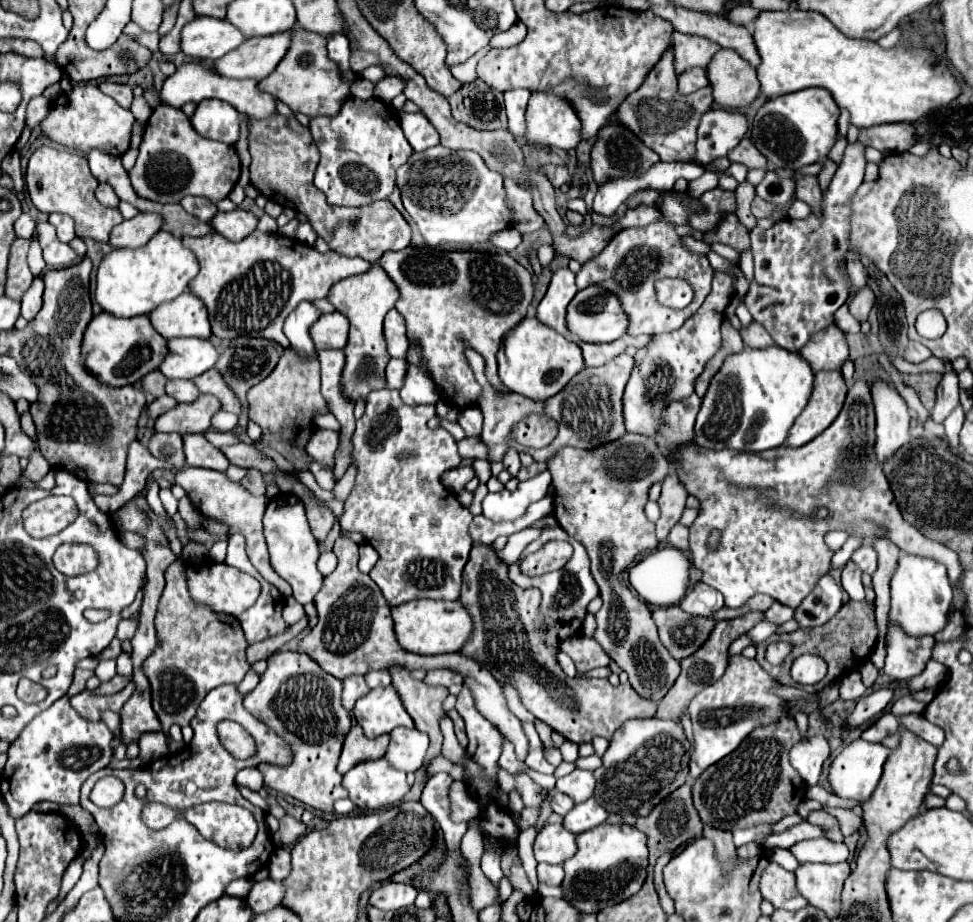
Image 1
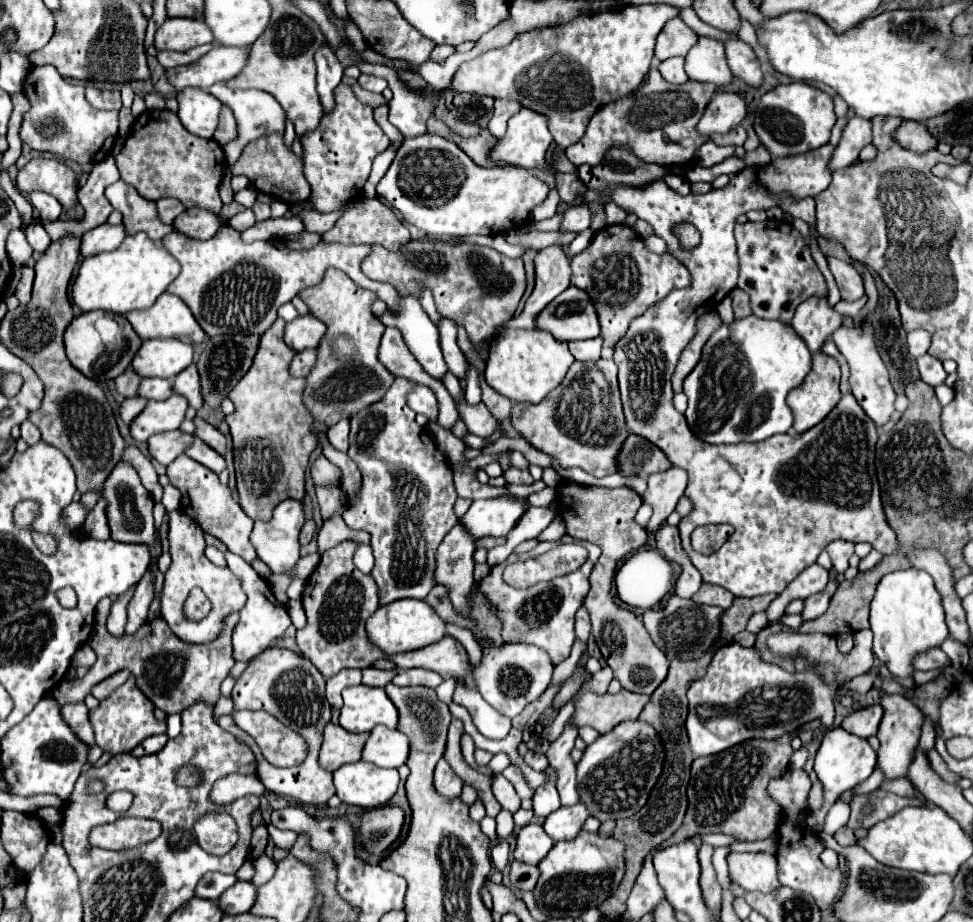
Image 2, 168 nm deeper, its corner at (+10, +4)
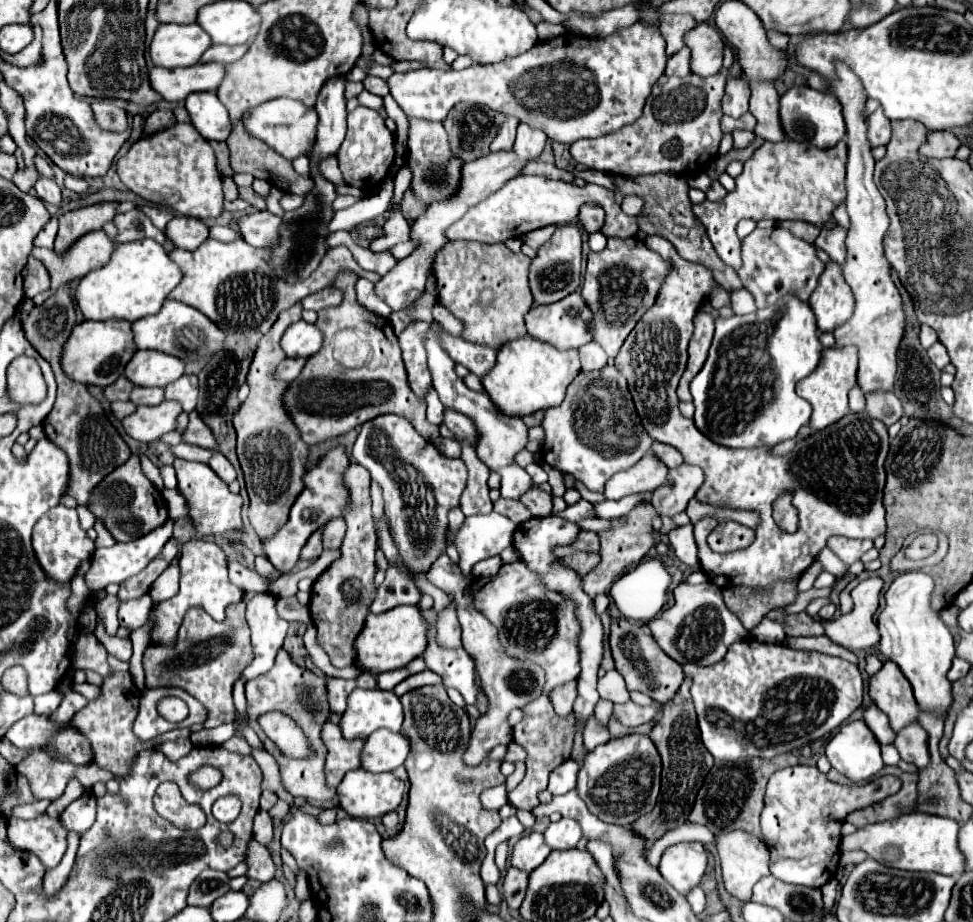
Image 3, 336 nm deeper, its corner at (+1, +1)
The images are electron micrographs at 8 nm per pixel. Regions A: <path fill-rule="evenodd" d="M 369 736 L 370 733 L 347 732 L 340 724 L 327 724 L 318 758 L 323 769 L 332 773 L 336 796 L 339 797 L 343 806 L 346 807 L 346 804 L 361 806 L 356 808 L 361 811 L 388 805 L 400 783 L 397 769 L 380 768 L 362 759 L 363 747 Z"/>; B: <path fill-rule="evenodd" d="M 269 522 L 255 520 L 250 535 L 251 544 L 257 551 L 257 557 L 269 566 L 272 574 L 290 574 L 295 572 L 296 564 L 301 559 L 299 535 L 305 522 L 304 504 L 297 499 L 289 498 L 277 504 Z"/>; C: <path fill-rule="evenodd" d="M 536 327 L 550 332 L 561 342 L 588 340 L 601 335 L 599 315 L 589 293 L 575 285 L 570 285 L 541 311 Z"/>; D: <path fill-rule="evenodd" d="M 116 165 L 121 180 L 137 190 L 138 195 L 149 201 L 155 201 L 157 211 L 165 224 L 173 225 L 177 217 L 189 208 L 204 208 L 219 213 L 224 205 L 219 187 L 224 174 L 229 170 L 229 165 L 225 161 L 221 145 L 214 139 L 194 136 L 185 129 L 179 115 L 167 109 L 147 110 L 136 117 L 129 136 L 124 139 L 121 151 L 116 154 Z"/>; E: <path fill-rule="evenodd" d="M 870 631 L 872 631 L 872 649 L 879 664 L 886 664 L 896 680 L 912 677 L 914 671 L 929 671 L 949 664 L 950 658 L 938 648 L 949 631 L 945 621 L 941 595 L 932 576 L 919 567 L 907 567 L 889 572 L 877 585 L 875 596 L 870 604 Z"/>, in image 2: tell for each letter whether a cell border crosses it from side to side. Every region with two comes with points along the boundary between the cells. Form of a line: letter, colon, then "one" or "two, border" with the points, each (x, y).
A: two, border (361, 759), (344, 763), (332, 773)
B: one
C: one
D: two, border (155, 201), (160, 197), (170, 196), (178, 199), (186, 208)
E: two, border (937, 647), (928, 647), (920, 651), (910, 662), (914, 670)

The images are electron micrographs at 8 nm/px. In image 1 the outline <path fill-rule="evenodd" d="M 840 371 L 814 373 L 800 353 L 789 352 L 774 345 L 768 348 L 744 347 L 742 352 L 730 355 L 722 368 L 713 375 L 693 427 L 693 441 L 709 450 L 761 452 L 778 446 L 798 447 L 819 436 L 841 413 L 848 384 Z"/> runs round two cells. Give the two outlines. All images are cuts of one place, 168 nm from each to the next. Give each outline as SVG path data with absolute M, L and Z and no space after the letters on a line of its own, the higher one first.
M774 345L768 348L744 347L742 352L730 355L722 368L713 375L693 427L693 441L709 450L761 452L784 446L789 431L813 393L815 373L800 353L789 352Z
M840 371L815 373L813 393L797 416L784 446L798 447L819 436L841 413L848 384Z

